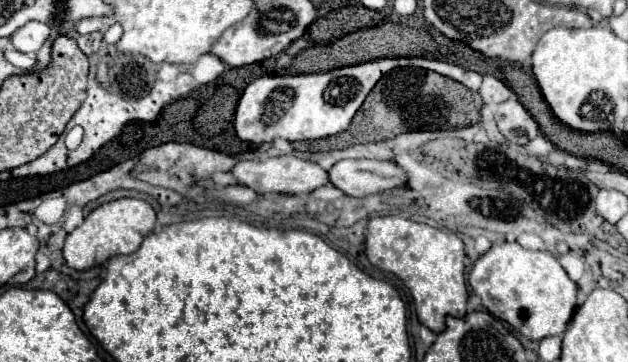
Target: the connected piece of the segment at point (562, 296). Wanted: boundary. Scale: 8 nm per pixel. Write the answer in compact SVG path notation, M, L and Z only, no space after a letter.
M494 240L492 248L476 260L468 282L492 316L510 324L510 328L534 342L548 336L562 336L568 322L572 322L570 318L574 318L572 310L576 308L576 294L576 310L590 296L590 292L586 294L576 288L576 282L568 278L552 252L526 250L518 242Z

